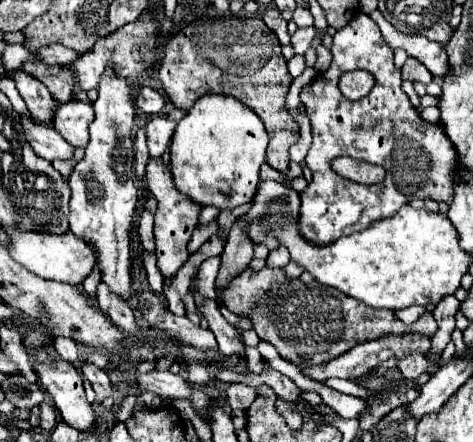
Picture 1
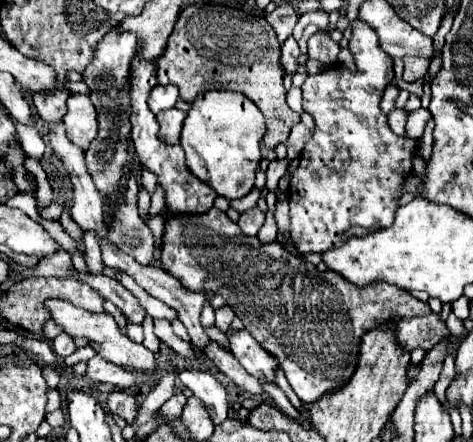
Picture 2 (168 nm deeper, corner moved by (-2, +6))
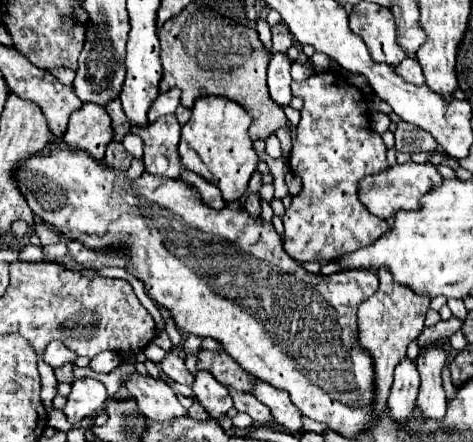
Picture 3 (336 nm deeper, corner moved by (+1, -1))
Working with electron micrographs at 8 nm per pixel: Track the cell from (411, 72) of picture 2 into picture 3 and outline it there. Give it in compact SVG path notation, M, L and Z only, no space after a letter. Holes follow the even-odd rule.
M405 58L401 64L395 66L395 72L397 72L399 76L403 76L405 80L409 80L411 84L417 84L417 86L423 86L423 84L425 84L421 66L417 64L415 58Z

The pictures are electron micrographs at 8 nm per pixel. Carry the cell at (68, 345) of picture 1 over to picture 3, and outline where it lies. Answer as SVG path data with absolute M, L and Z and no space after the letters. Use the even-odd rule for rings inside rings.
M57 342L49 344L49 346L45 348L45 352L43 352L43 360L45 360L51 368L61 366L65 360L75 362L75 358L77 358L77 356L73 356L73 352L69 352L63 344L57 344Z

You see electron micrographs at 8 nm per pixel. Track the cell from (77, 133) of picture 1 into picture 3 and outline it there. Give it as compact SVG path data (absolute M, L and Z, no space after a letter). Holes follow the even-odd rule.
M83 104L81 110L73 112L69 118L69 128L63 136L65 146L71 148L81 148L81 150L89 150L91 156L95 156L97 160L103 160L105 156L105 148L107 144L113 140L113 126L111 126L111 118L107 114L107 110L99 104Z

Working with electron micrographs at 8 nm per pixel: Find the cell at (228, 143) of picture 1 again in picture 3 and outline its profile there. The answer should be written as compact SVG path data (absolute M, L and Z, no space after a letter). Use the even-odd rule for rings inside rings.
M223 96L197 98L193 106L193 116L181 130L179 154L183 168L219 186L227 202L235 202L245 194L249 178L259 162L247 130L249 130L249 114L243 112L239 104Z

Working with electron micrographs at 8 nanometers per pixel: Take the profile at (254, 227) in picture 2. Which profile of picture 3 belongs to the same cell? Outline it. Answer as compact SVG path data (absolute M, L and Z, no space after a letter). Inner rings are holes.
M249 192L247 200L245 200L245 210L251 214L251 216L259 216L261 214L261 206L259 206L261 198L259 198L259 192Z

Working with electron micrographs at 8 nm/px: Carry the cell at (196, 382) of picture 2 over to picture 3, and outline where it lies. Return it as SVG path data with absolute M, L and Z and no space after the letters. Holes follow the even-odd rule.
M167 352L165 358L159 362L159 366L161 366L163 374L169 376L171 380L175 380L179 384L187 384L187 386L193 384L193 374L187 370L185 360L177 352Z

